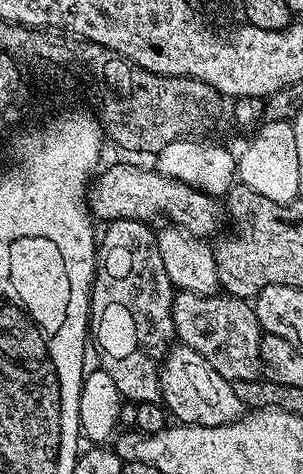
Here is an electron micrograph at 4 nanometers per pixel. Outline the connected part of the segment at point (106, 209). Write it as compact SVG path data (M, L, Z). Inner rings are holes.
M117 162L110 170L103 170L92 179L87 190L87 209L94 219L102 218L102 223L115 222L119 218L133 218L137 222L149 224L152 223L152 218L166 214L167 217L174 218L172 221L178 227L197 240L212 239L220 226L222 229L222 207L220 210L213 199L216 197L210 196L206 191L195 190L190 186L181 186L179 189L178 183L157 173L156 169L144 170L129 162Z

